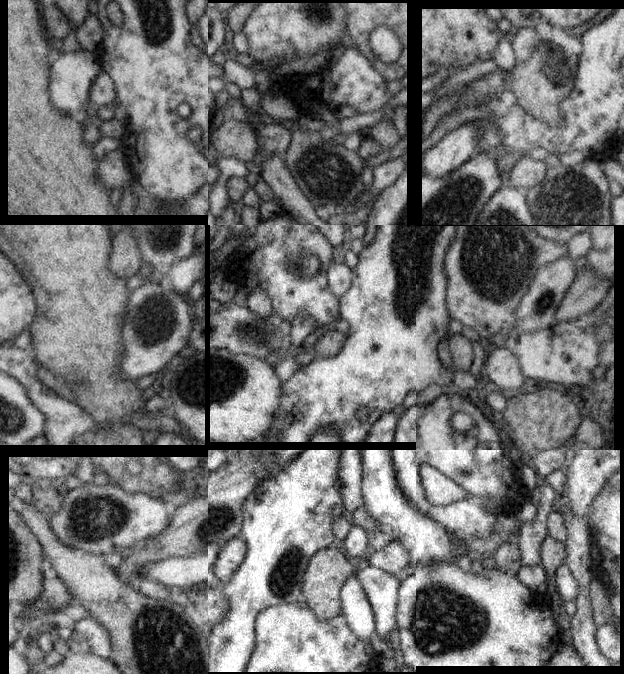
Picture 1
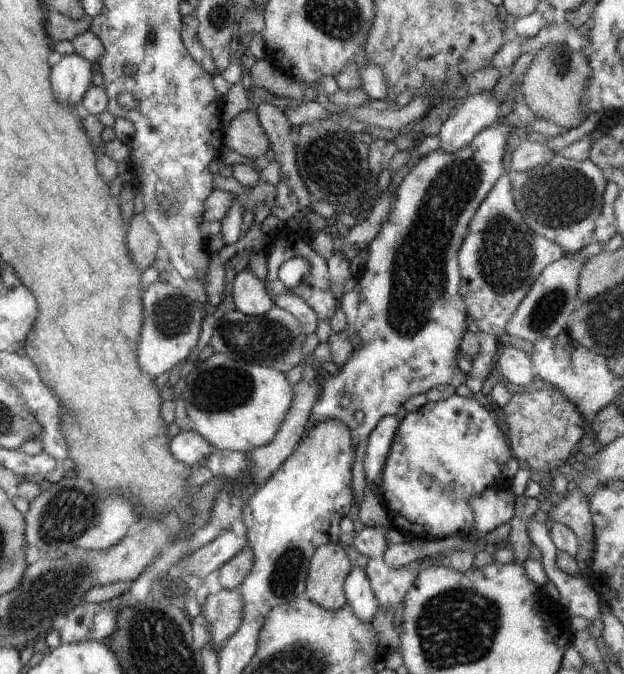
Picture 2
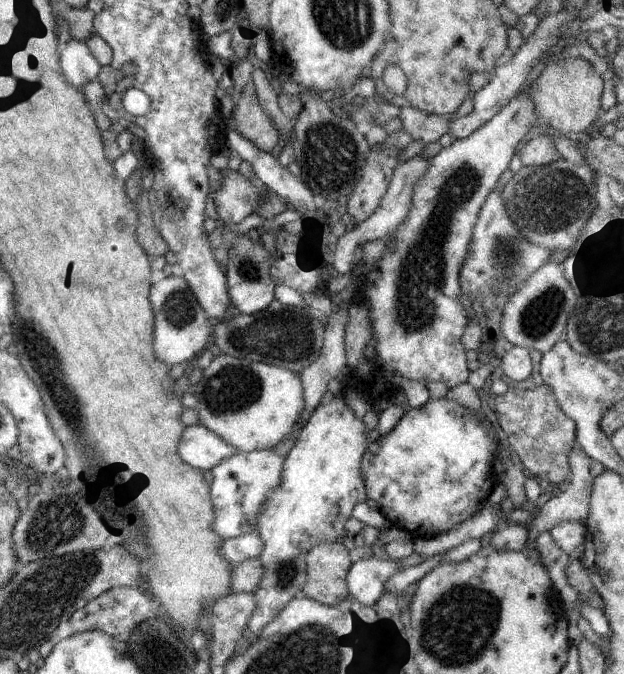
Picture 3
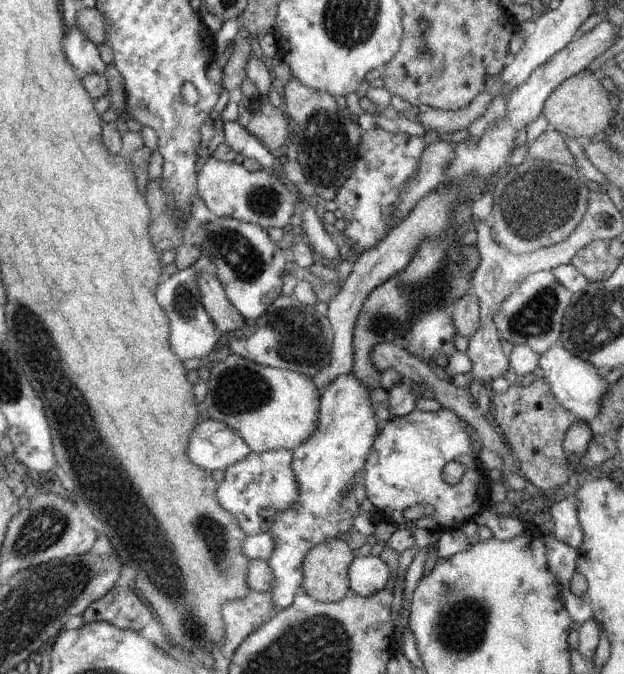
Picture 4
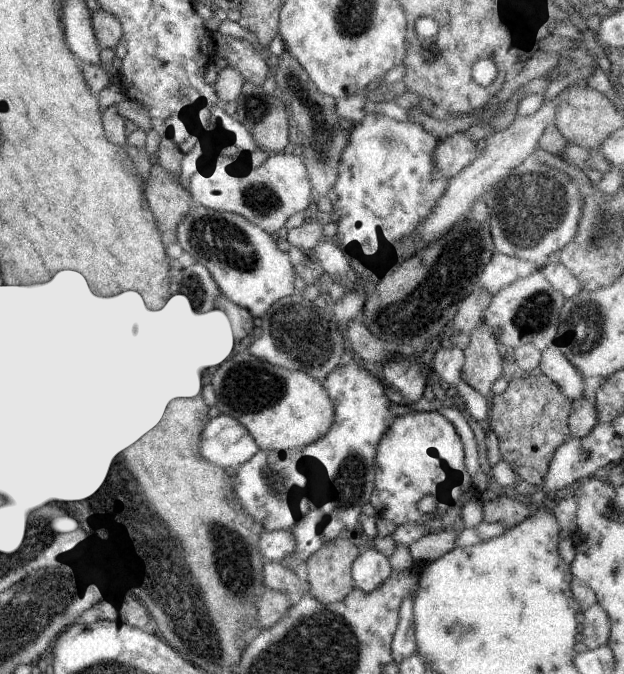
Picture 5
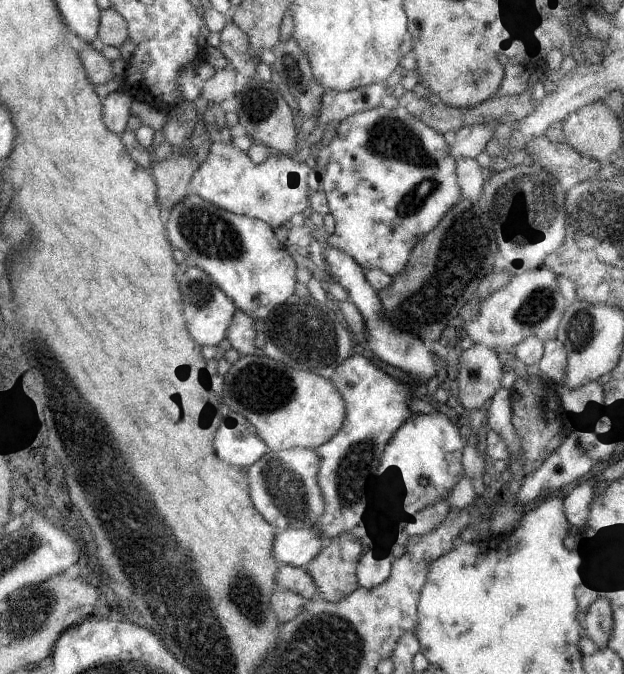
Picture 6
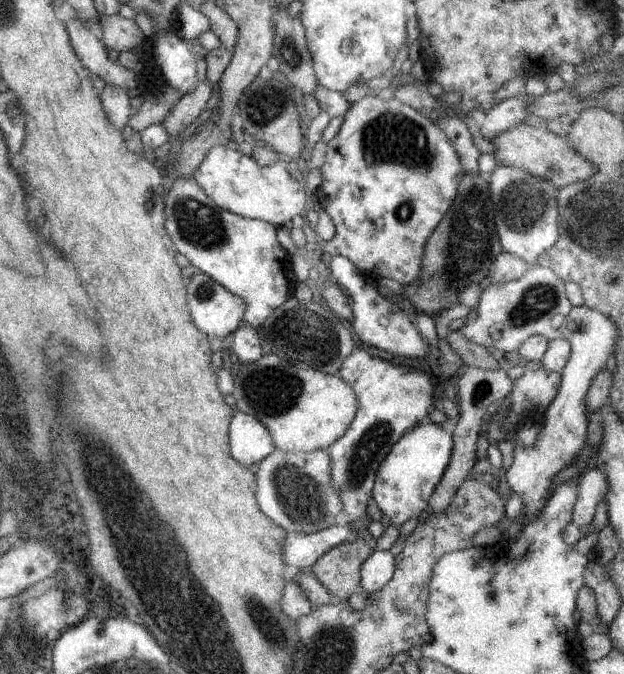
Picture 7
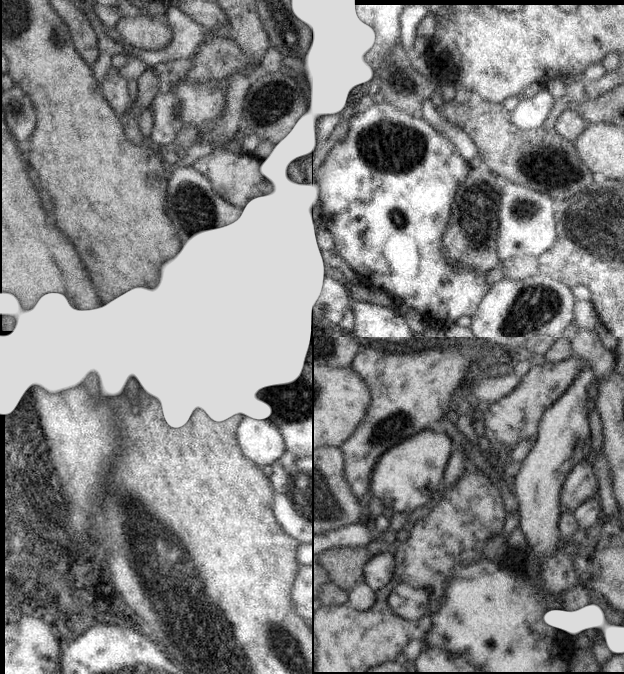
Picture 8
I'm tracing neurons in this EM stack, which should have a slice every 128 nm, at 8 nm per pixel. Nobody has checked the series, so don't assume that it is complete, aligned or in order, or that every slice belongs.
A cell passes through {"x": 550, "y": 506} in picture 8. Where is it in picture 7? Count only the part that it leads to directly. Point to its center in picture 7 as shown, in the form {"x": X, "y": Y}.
{"x": 592, "y": 336}

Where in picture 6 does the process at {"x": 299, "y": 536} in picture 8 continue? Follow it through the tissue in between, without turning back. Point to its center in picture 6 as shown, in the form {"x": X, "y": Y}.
{"x": 282, "y": 485}

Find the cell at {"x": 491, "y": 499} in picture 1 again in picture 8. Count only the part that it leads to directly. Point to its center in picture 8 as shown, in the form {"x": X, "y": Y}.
{"x": 408, "y": 474}

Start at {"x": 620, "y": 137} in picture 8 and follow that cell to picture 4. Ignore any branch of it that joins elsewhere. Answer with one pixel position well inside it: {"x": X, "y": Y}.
{"x": 579, "y": 107}

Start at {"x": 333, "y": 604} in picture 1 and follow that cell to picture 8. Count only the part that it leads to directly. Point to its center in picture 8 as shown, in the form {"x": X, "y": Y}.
{"x": 344, "y": 564}

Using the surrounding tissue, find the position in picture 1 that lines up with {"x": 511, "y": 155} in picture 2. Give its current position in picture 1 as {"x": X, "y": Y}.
{"x": 516, "y": 163}

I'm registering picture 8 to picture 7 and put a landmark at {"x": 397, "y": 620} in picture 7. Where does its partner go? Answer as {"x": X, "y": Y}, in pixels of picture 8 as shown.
{"x": 399, "y": 617}

